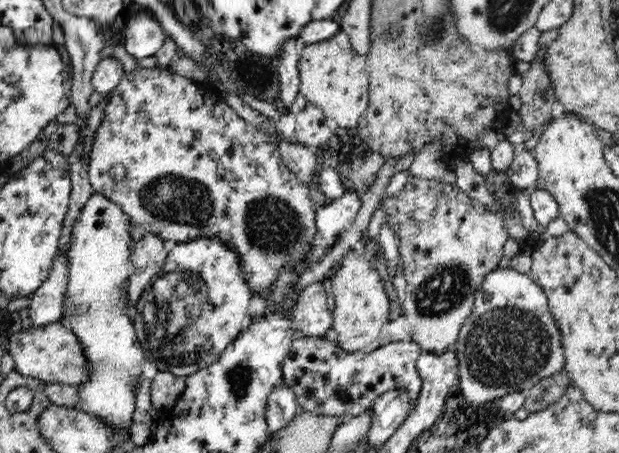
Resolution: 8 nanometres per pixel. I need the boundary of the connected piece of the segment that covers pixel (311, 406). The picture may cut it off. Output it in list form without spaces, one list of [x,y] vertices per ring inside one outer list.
[[[300,336],[292,343],[286,354],[283,366],[283,383],[295,393],[297,403],[302,411],[308,411],[313,415],[328,415],[333,417],[359,417],[372,410],[374,401],[389,390],[400,390],[404,392],[411,402],[411,413],[419,402],[419,392],[421,392],[422,378],[417,371],[416,362],[423,352],[422,347],[412,340],[399,340],[399,342],[389,342],[385,346],[380,346],[371,351],[349,352],[341,350],[338,341],[331,342],[324,336]]]

